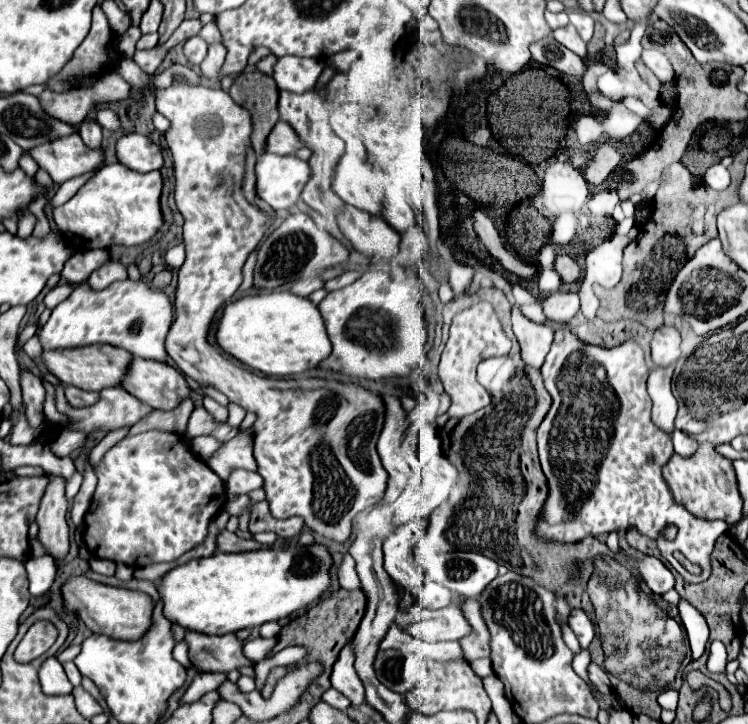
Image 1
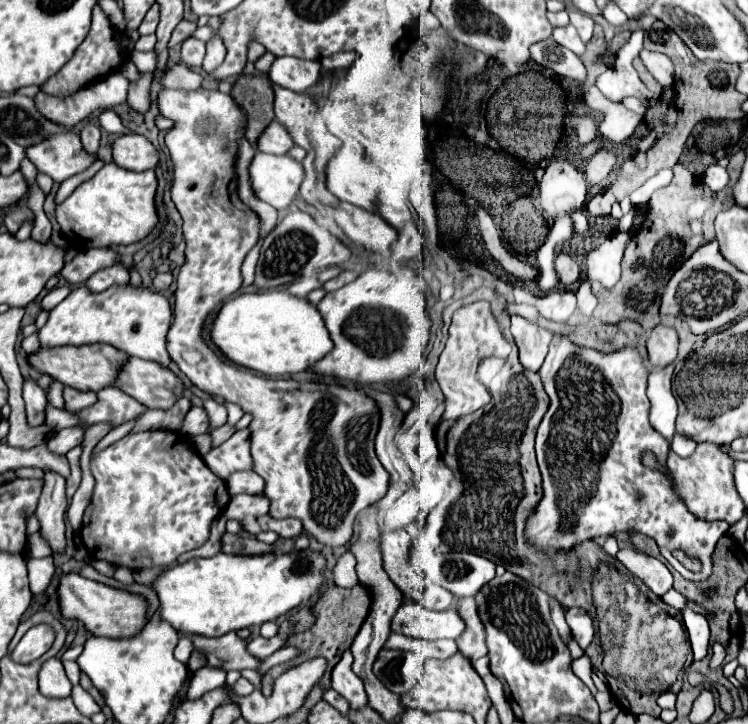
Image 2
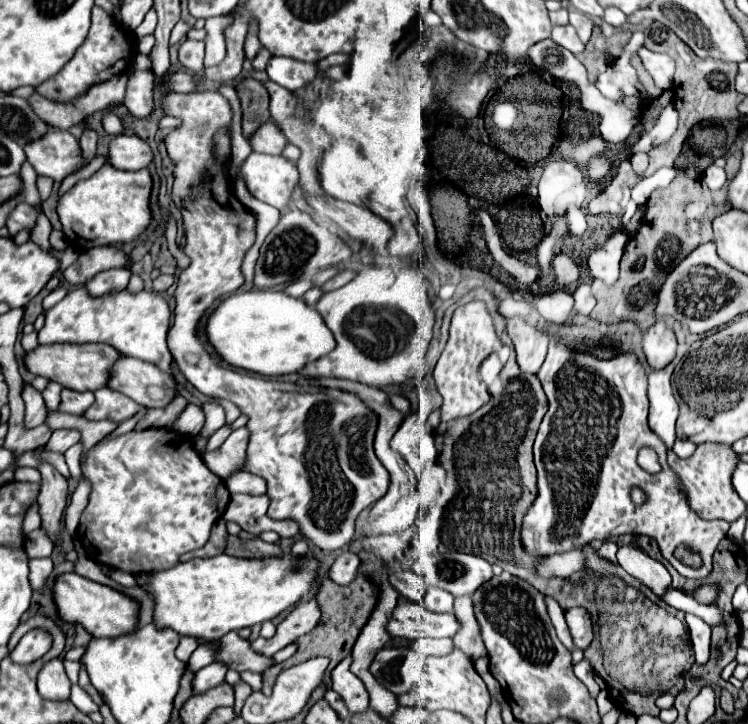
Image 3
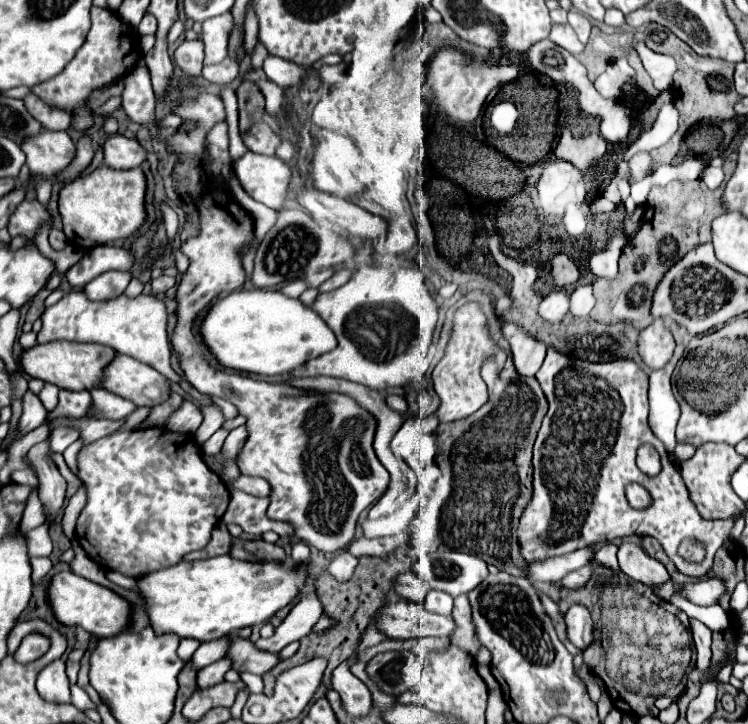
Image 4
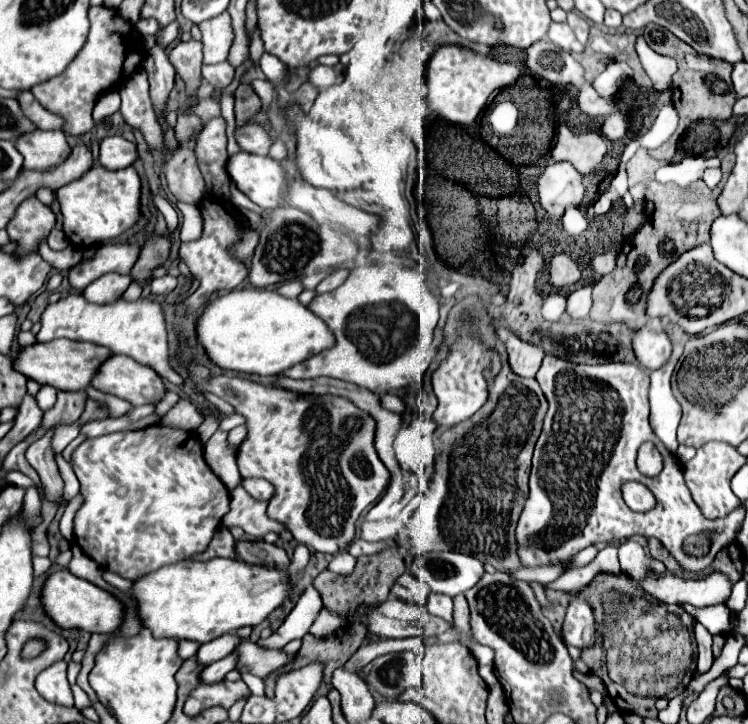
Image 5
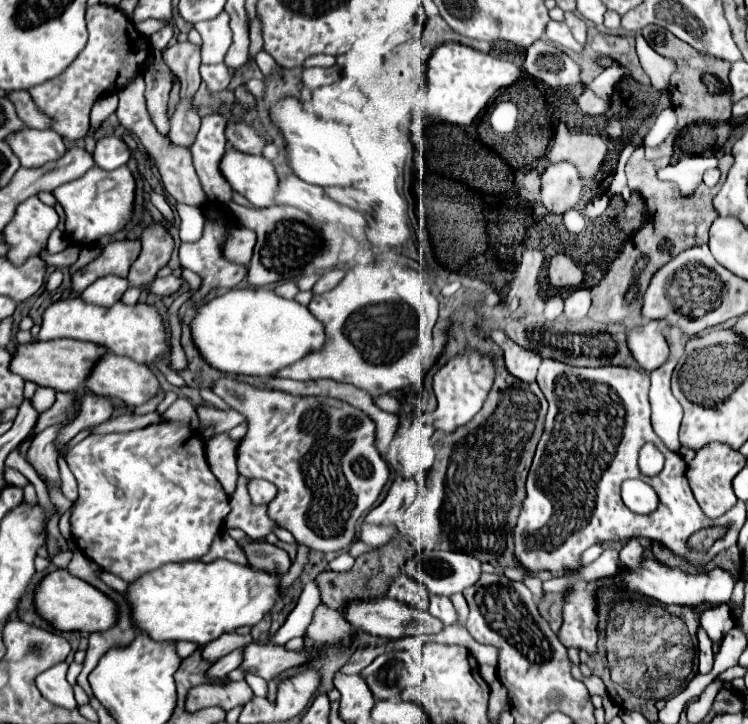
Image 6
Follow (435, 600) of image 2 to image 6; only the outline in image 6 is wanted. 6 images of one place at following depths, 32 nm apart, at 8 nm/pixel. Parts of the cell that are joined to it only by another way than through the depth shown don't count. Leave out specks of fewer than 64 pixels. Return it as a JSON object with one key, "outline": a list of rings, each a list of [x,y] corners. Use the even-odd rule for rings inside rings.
{"outline":[[[430,596],[430,610],[428,612],[434,618],[438,618],[444,626],[450,626],[450,624],[458,622],[456,608],[452,606],[452,602],[446,596]]]}

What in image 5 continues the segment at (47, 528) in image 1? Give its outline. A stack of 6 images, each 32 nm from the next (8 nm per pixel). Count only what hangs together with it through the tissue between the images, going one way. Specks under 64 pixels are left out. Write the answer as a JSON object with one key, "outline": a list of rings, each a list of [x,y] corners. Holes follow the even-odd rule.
{"outline":[[[54,428],[46,430],[42,438],[32,442],[30,448],[26,450],[26,460],[38,472],[48,500],[58,504],[58,498],[62,496],[64,480],[60,478],[60,472],[58,472],[58,466],[56,466],[56,460],[54,460],[56,454],[52,450],[52,436],[54,436]]]}

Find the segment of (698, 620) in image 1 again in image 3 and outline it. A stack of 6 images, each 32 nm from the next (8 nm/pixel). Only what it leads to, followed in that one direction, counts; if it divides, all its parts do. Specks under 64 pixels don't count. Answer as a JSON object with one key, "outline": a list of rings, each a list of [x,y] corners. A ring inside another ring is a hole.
{"outline":[[[686,614],[686,624],[688,624],[688,632],[696,652],[696,662],[704,666],[710,658],[710,626],[692,614]]]}

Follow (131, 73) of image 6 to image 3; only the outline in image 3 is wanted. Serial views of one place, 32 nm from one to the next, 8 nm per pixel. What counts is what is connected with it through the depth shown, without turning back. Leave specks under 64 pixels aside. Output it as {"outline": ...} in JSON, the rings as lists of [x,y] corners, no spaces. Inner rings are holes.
{"outline":[[[94,6],[92,8],[92,28],[84,40],[84,44],[76,50],[74,58],[62,68],[62,72],[58,72],[54,78],[46,80],[44,84],[36,86],[36,92],[42,94],[48,100],[66,104],[66,102],[74,102],[78,96],[86,94],[92,86],[102,84],[106,80],[110,80],[116,74],[124,74],[130,64],[136,58],[136,36],[134,32],[122,24],[118,24],[108,12],[104,12],[102,8]]]}

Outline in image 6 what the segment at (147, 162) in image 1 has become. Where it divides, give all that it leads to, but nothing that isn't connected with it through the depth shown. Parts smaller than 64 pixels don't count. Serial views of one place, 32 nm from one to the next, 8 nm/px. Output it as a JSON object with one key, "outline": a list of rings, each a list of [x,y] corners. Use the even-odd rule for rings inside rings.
{"outline":[[[114,136],[100,138],[100,140],[96,140],[92,158],[94,158],[96,166],[100,166],[102,170],[120,168],[130,160],[130,148],[120,138],[114,138]]]}

